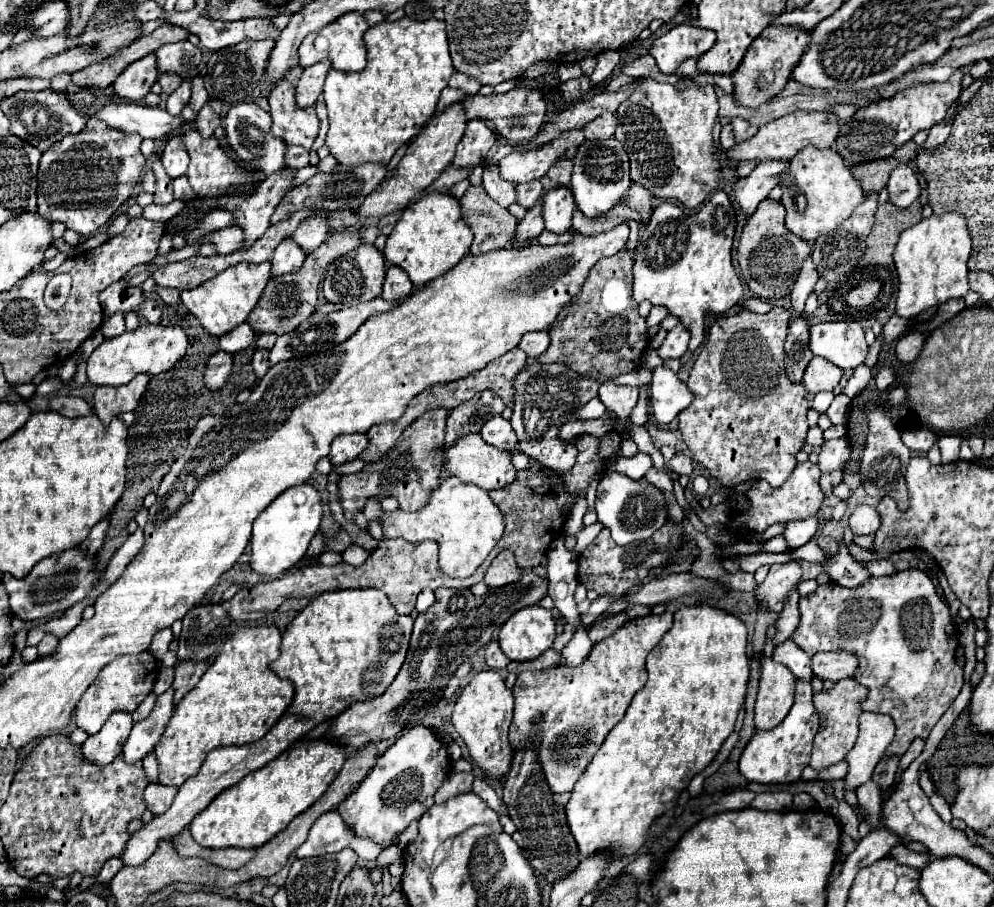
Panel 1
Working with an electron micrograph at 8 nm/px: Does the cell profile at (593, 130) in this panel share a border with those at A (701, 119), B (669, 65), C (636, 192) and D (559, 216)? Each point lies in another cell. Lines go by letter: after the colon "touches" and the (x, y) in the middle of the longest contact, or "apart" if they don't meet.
A: touches (616, 125)
B: apart
C: apart
D: apart

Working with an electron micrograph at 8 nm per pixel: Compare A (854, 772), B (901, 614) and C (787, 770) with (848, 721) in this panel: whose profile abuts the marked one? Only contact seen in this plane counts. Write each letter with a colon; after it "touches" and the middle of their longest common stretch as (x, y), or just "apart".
A: touches (857, 734)
B: touches (864, 687)
C: touches (812, 746)

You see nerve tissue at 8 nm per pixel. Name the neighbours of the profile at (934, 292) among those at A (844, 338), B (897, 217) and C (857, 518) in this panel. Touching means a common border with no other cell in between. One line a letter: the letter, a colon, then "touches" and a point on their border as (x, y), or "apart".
A: apart
B: touches (898, 240)
C: apart

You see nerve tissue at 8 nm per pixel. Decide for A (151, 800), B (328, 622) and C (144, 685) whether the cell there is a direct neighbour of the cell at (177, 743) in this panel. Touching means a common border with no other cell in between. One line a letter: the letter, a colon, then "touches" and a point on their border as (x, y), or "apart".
A: touches (167, 785)
B: touches (270, 728)
C: apart

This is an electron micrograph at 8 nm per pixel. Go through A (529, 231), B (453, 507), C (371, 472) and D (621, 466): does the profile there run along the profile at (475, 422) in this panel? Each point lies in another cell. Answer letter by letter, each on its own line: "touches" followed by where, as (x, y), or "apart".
A: apart
B: apart
C: touches (444, 428)
D: apart

